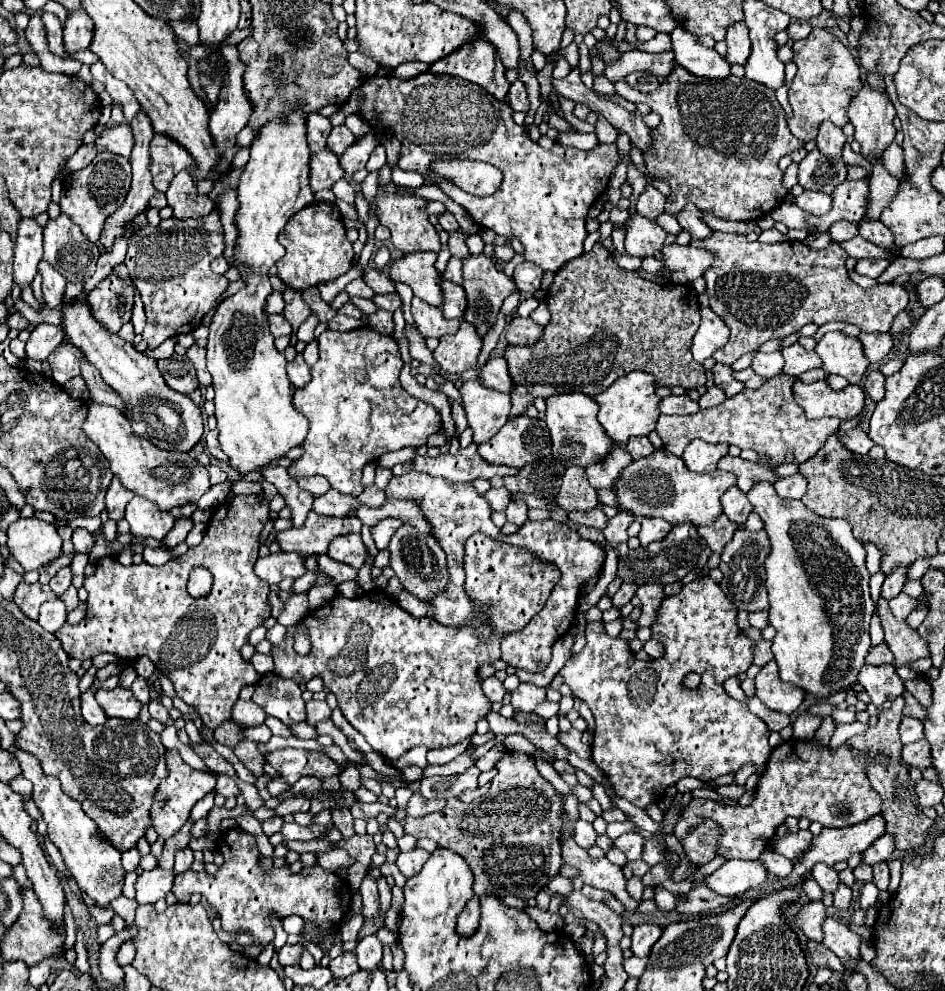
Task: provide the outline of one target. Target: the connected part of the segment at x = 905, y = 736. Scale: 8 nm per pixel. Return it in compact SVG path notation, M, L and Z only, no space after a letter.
M905 716L901 720L899 732L901 732L903 744L911 744L911 742L917 742L917 740L925 738L925 734L923 734L923 722L915 720L915 718L909 718L909 716Z

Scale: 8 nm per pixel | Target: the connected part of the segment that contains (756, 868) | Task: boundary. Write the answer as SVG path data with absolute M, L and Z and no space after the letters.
M727 860L705 878L705 886L721 896L739 896L749 888L761 888L767 880L769 872L759 860Z

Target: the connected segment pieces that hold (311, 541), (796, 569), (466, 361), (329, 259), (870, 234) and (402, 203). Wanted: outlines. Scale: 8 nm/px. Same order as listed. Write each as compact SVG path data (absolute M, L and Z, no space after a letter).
M309 512L301 528L289 528L277 534L281 552L295 552L301 558L311 554L325 554L333 538L349 532L359 532L361 520L355 518L329 518Z
M757 482L747 498L753 510L761 516L771 544L771 552L765 560L765 588L769 594L769 624L777 630L771 650L781 680L813 694L817 700L847 690L857 682L857 672L865 664L871 646L869 624L875 612L875 604L869 596L871 574L865 568L863 544L853 536L847 520L821 518L815 512L809 512L801 500L785 500L777 496L769 482Z
M461 322L457 334L439 338L439 346L433 350L433 358L443 372L461 374L469 368L475 368L481 344L483 342L477 336L475 328L467 322Z
M313 202L289 218L279 234L279 242L285 246L285 256L276 264L277 276L293 290L307 290L335 280L353 266L353 246L345 236L341 214L331 202Z
M867 220L859 222L859 234L861 234L865 240L869 240L869 242L881 246L881 248L885 248L887 252L899 250L899 248L895 246L895 242L893 242L893 234L891 234L889 228L885 228L879 220L875 220L875 222L867 222Z
M389 182L387 186L377 186L377 194L373 198L375 202L375 214L379 218L379 224L387 226L391 230L391 242L397 250L403 254L415 252L415 250L431 250L439 252L441 242L435 226L429 222L429 214L425 212L427 200L415 194L399 194L399 186Z

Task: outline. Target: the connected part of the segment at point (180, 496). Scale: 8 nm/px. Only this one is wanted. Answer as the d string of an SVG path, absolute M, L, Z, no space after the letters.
M91 402L81 428L99 446L111 464L111 472L121 480L121 484L137 496L159 504L159 508L171 510L187 502L197 502L209 490L209 472L205 466L195 462L185 452L167 452L157 448L147 438L135 436L129 420L113 406Z

